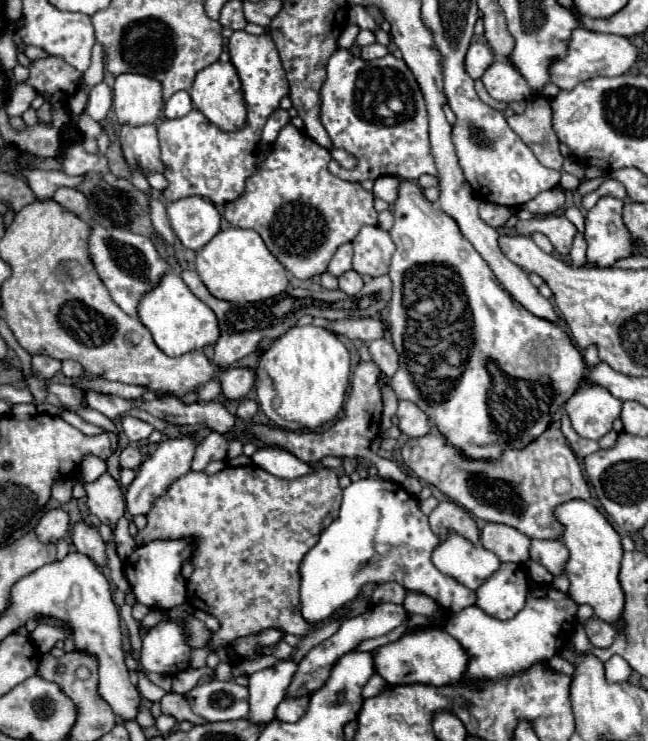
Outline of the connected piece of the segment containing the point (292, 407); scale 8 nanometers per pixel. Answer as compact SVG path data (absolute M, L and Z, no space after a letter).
M313 324L293 326L261 352L255 370L257 402L265 416L279 428L317 430L341 412L349 372L349 352L331 330Z

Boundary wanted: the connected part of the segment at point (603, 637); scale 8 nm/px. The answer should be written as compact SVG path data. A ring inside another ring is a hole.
M595 616L589 618L589 620L585 620L583 622L583 628L585 628L585 634L591 640L591 644L597 646L597 648L611 646L613 644L613 638L617 634L617 630L611 624L607 624L607 622L603 622L603 620L595 618Z

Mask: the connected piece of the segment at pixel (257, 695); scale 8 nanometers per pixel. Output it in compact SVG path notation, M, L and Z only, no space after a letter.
M291 660L279 662L275 668L261 670L249 676L249 716L251 724L269 724L275 718L277 706L285 700L297 664Z

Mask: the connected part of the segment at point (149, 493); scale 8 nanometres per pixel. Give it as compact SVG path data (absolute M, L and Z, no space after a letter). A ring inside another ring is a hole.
M183 436L179 440L163 440L161 444L157 444L155 452L151 456L147 456L143 460L143 464L139 466L139 470L135 472L135 480L129 484L127 492L125 492L125 502L127 502L127 512L131 516L137 516L137 514L147 514L153 500L161 494L165 494L167 486L177 480L179 476L187 474L191 470L191 462L193 462L193 454L195 454L195 448L197 448L197 442L195 442L195 436Z

